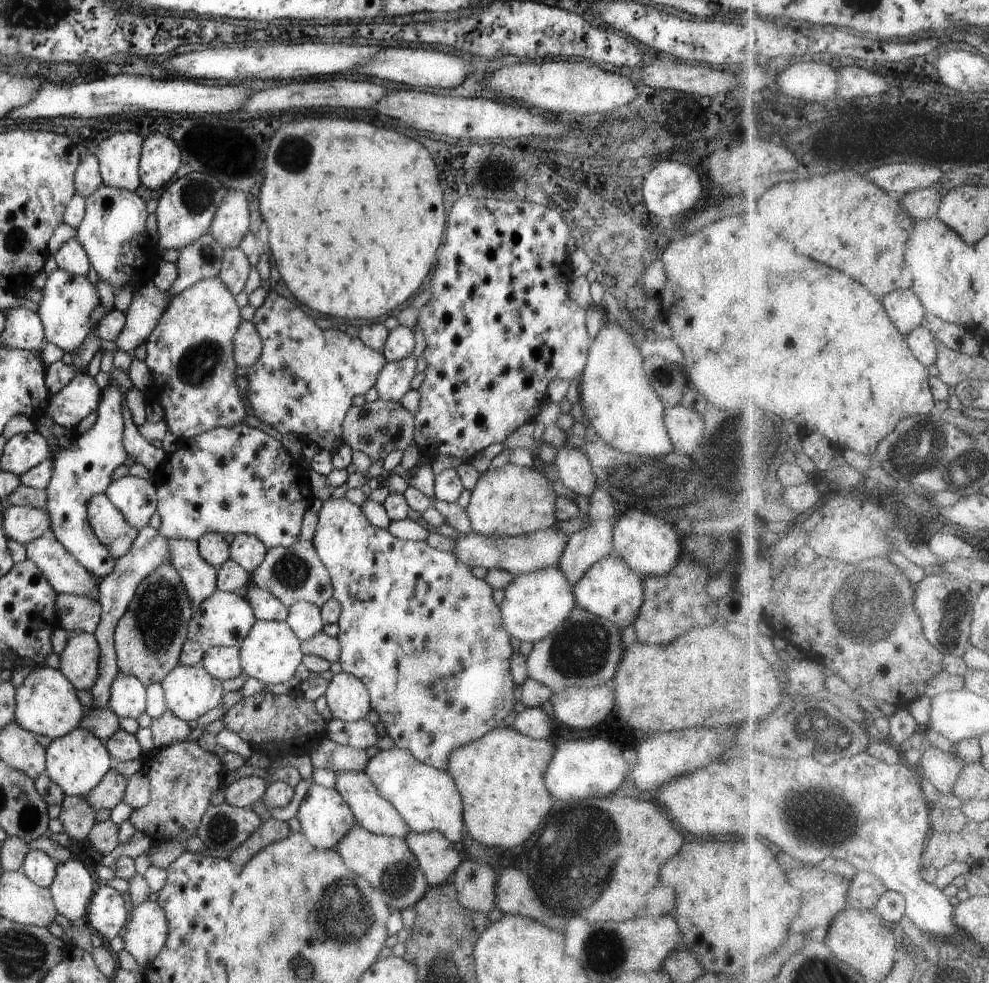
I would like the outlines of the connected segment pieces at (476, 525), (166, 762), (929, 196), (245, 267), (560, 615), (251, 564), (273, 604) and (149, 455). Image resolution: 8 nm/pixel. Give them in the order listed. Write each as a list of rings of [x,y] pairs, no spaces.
[[[506,463],[506,466],[484,471],[471,490],[470,502],[465,508],[473,532],[482,534],[482,536],[508,538],[555,527],[557,521],[560,520],[578,518],[582,513],[573,499],[557,496],[552,485],[546,476],[536,468]]]
[[[198,740],[174,742],[150,753],[145,772],[149,776],[150,802],[144,808],[134,809],[130,822],[152,836],[156,843],[182,842],[195,836],[200,820],[210,806],[210,796],[222,788],[224,768],[220,759],[204,750]]]
[[[930,187],[918,189],[902,197],[903,204],[913,214],[916,221],[937,218],[945,195]]]
[[[239,246],[225,248],[217,277],[236,296],[244,290],[252,269],[253,266],[250,264],[247,254]]]
[[[542,568],[528,574],[515,574],[504,588],[504,600],[499,604],[504,628],[520,642],[536,644],[558,630],[576,607],[571,582],[559,568]]]
[[[248,534],[236,535],[229,544],[229,549],[230,559],[249,573],[264,562],[266,552],[268,552],[267,546],[262,544],[261,540]]]
[[[249,584],[241,595],[250,602],[257,620],[285,621],[287,619],[288,608],[267,590]]]
[[[126,395],[122,402],[122,415],[124,416],[124,450],[126,454],[136,463],[142,464],[153,472],[158,466],[164,462],[167,454],[158,444],[149,443],[140,434],[132,420],[132,415],[128,406],[126,406]]]

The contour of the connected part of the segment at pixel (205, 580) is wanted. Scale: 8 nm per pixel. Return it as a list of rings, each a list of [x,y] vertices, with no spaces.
[[[168,538],[170,562],[180,575],[194,607],[200,606],[217,590],[217,572],[200,556],[198,542],[186,538]]]

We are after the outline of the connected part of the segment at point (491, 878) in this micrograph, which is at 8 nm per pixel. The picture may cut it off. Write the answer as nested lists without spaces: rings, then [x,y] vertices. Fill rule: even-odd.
[[[463,860],[450,882],[456,888],[458,902],[468,910],[486,915],[496,907],[498,872],[489,865]]]

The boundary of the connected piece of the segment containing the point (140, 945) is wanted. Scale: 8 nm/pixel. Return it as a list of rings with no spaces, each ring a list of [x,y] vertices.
[[[146,899],[134,906],[130,918],[126,918],[126,935],[122,937],[124,949],[143,967],[152,962],[164,948],[168,936],[168,920],[164,909]]]

